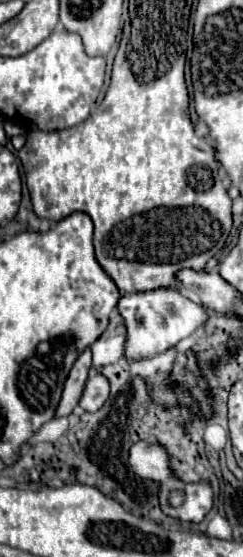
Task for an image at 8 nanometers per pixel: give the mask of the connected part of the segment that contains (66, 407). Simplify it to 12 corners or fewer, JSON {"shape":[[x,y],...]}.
{"shape":[[85,349],[71,367],[57,407],[57,417],[77,405],[87,373],[91,349]]}

